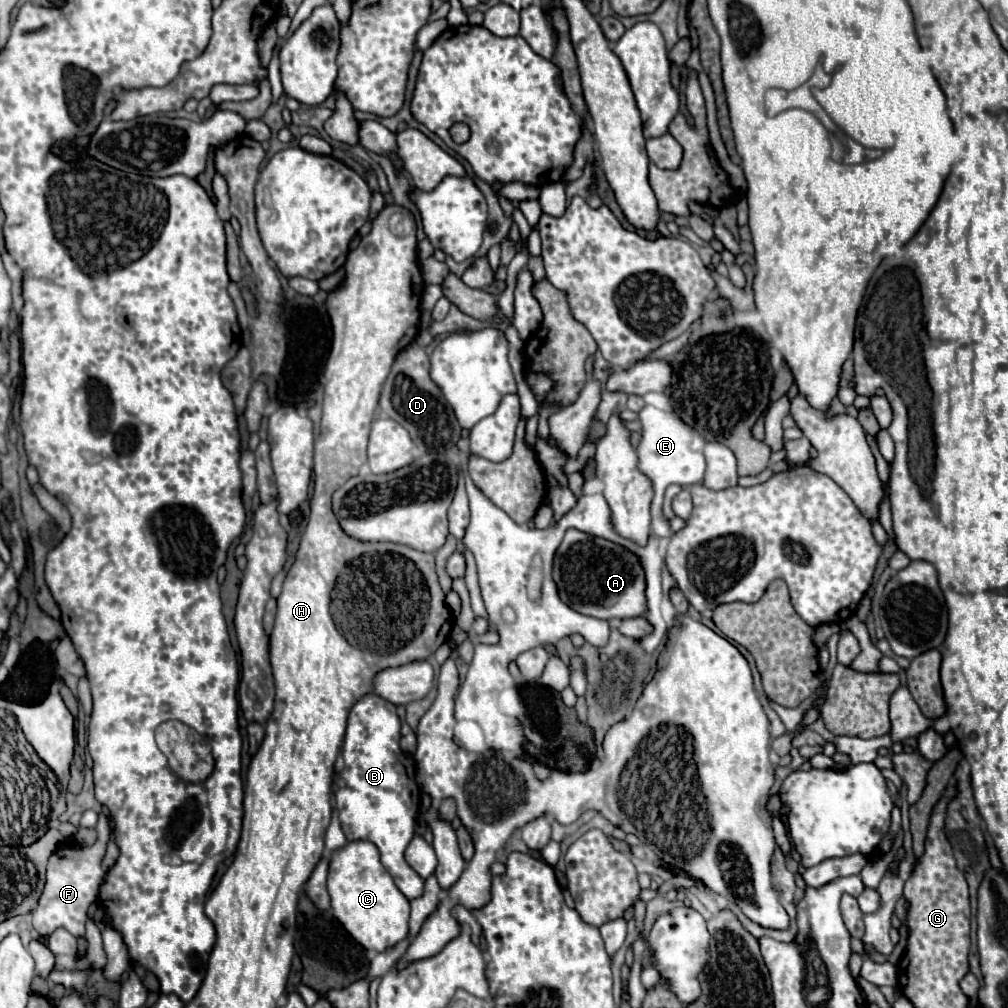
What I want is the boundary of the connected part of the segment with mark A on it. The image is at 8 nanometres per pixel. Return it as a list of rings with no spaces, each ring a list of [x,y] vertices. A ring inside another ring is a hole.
[[[568,529],[554,557],[552,577],[558,587],[560,599],[582,615],[608,621],[638,617],[646,613],[644,571],[638,563],[638,557],[612,541],[592,537],[578,529]]]

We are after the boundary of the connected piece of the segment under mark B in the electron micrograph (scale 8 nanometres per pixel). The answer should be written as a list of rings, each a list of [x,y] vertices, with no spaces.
[[[374,693],[358,699],[348,715],[348,727],[342,743],[344,769],[338,773],[334,803],[338,819],[348,841],[368,839],[380,851],[380,861],[392,875],[404,897],[422,895],[424,879],[404,861],[404,851],[416,835],[416,819],[420,811],[420,787],[408,777],[400,749],[400,717],[396,705]]]

